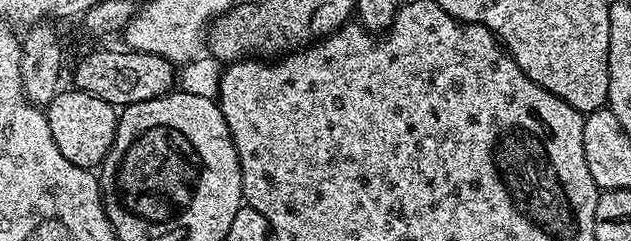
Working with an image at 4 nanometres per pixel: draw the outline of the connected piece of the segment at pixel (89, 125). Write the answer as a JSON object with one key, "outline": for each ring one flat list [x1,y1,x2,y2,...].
{"outline":[[75,88,61,89,54,100,46,107,50,136,54,136,54,144,58,144,58,152,83,170,99,167,116,135,117,107,106,100,98,100,98,96,90,96]]}

